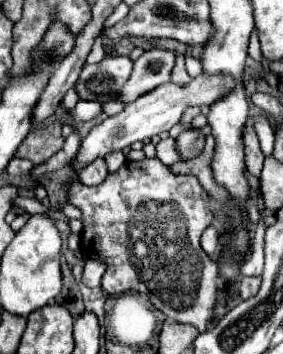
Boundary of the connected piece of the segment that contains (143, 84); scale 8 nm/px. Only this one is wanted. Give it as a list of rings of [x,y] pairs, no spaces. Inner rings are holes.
[[[160,48],[146,50],[134,62],[134,72],[132,72],[130,80],[126,82],[126,88],[120,94],[120,102],[124,102],[124,104],[132,102],[138,96],[156,88],[158,84],[168,82],[174,60],[176,60],[176,54],[170,50],[160,50]]]

